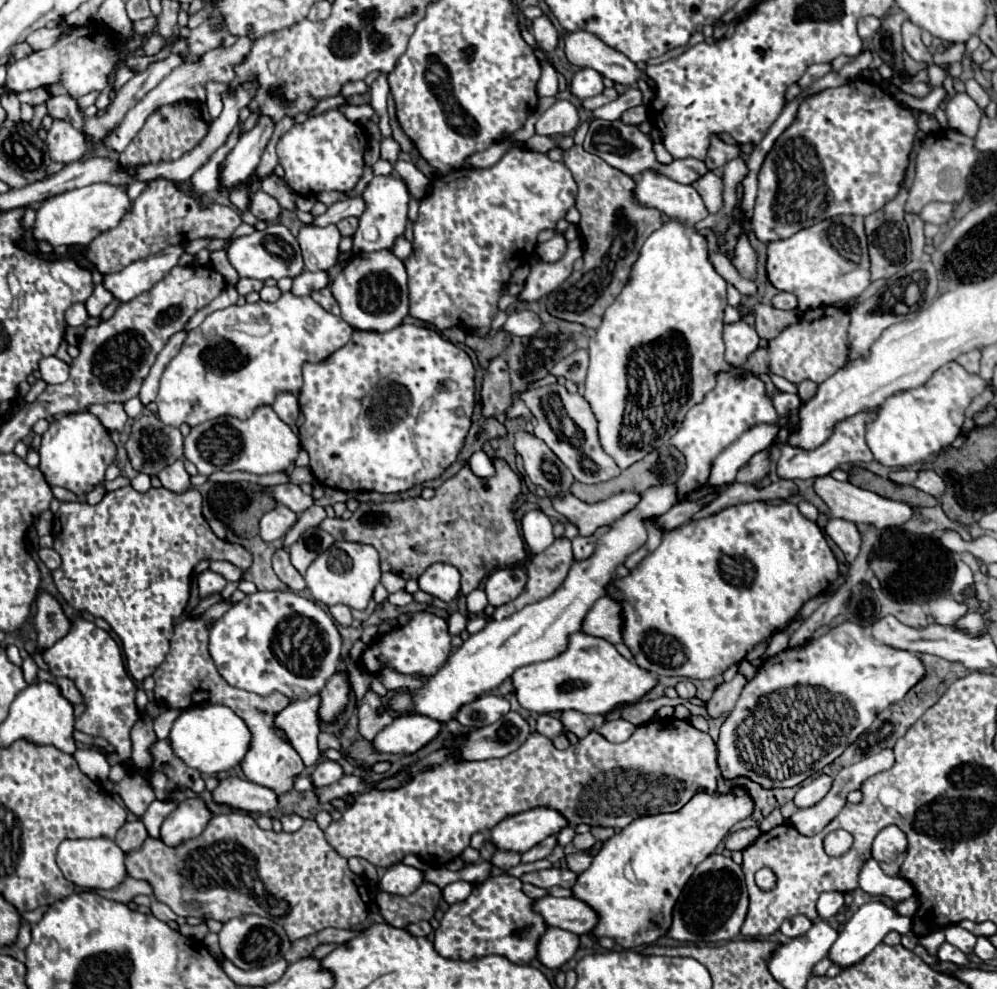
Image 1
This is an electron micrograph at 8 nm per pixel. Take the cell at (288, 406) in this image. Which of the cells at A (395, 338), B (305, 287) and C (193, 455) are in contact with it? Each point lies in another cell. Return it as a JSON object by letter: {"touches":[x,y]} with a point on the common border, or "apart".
{"A":{"touches":[298,402]},"B":"apart","C":{"touches":[280,418]}}

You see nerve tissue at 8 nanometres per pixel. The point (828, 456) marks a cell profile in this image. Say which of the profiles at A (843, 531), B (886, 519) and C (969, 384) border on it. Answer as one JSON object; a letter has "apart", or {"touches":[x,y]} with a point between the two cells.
{"A":"apart","B":{"touches":[822,476]},"C":{"touches":[865,436]}}

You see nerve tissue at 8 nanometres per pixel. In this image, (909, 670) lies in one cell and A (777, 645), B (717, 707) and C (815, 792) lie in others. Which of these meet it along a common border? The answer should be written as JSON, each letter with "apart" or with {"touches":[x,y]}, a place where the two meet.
{"A":{"touches":[775,654]},"B":{"touches":[738,699]},"C":{"touches":[809,778]}}

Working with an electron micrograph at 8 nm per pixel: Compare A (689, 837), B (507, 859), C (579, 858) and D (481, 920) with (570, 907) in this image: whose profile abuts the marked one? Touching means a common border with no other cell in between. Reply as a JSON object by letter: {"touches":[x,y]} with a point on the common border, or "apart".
{"A":{"touches":[592,908]},"B":"apart","C":"apart","D":{"touches":[540,913]}}

